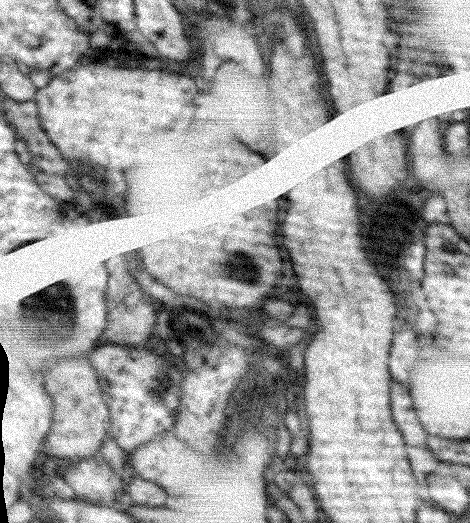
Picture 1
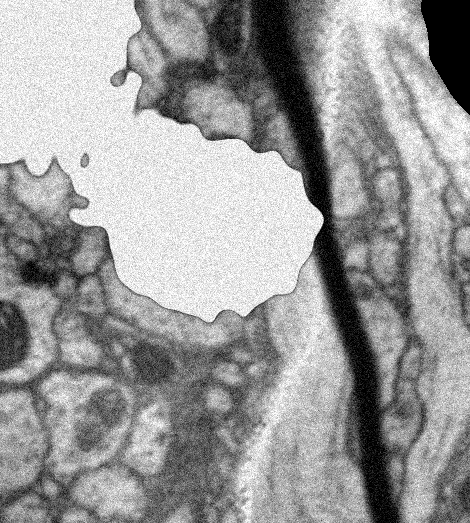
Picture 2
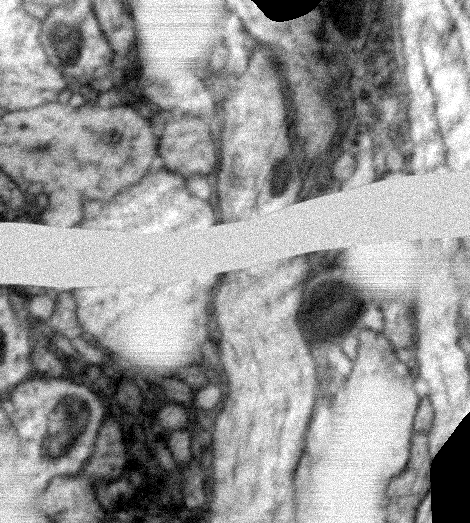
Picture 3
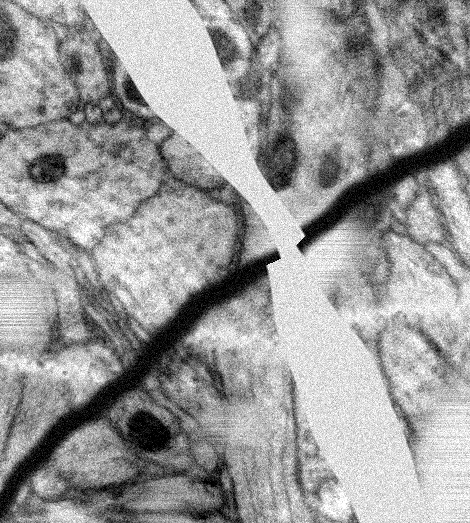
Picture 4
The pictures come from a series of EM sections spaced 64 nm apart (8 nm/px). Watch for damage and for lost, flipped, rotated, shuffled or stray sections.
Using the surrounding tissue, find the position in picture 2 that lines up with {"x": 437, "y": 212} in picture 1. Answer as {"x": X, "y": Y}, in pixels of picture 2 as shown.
{"x": 358, "y": 254}

